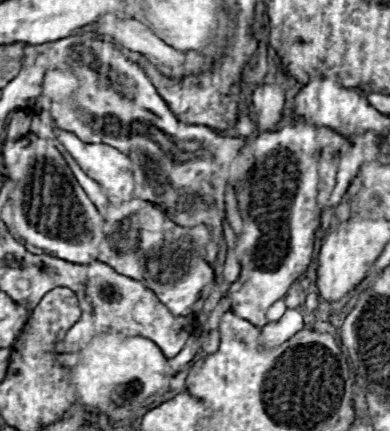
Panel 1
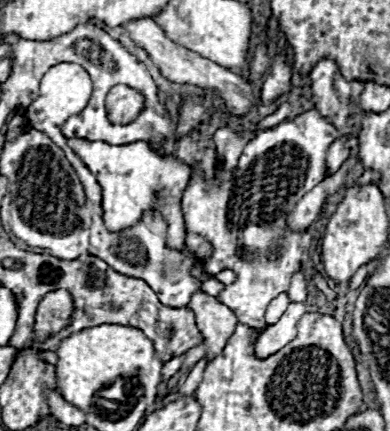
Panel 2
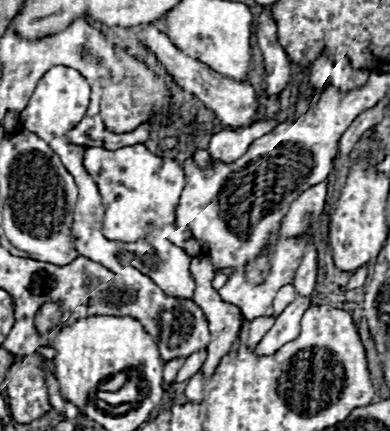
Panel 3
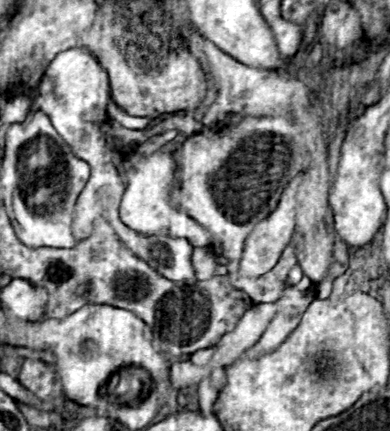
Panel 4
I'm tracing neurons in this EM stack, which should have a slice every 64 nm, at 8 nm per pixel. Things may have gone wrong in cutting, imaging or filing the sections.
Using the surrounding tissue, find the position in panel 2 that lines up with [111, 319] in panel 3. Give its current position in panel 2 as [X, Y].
[106, 324]

